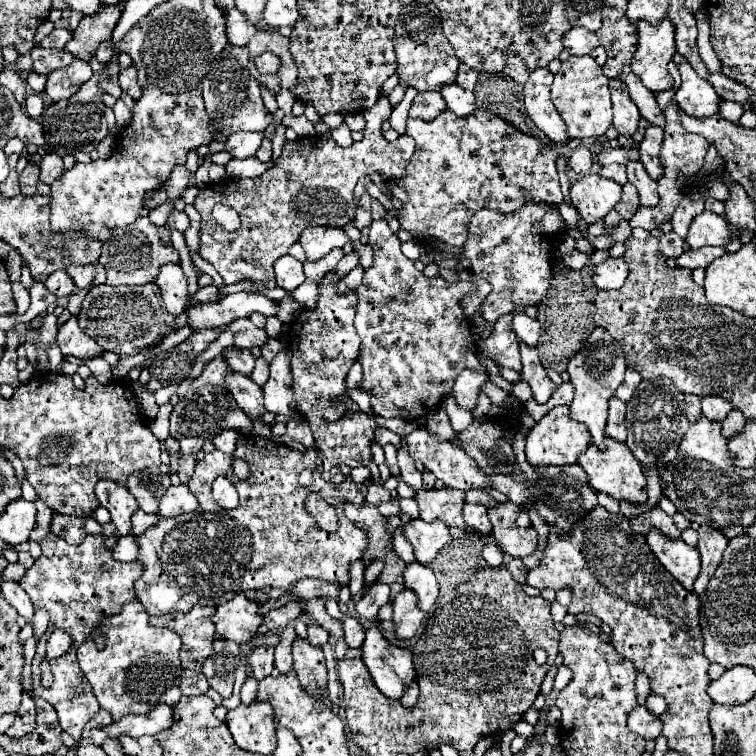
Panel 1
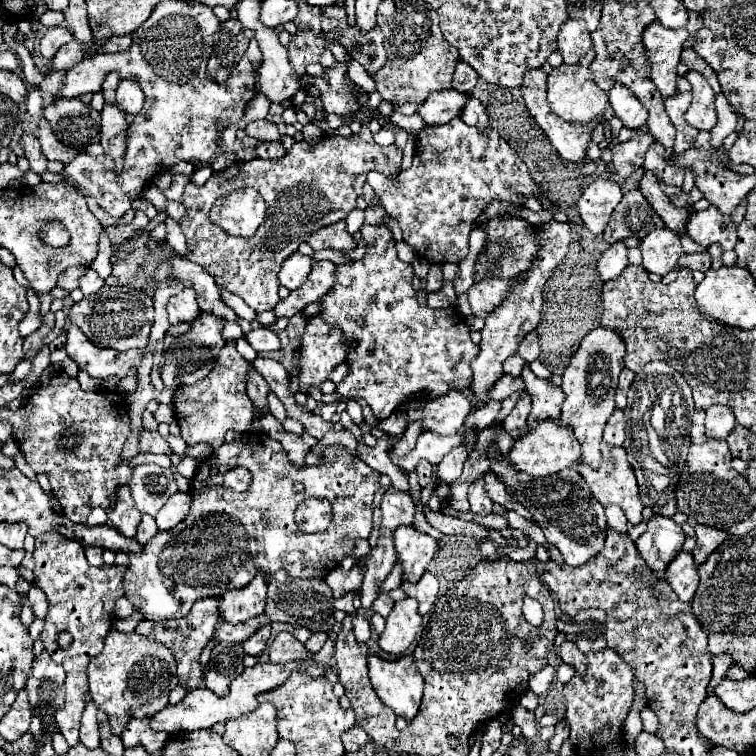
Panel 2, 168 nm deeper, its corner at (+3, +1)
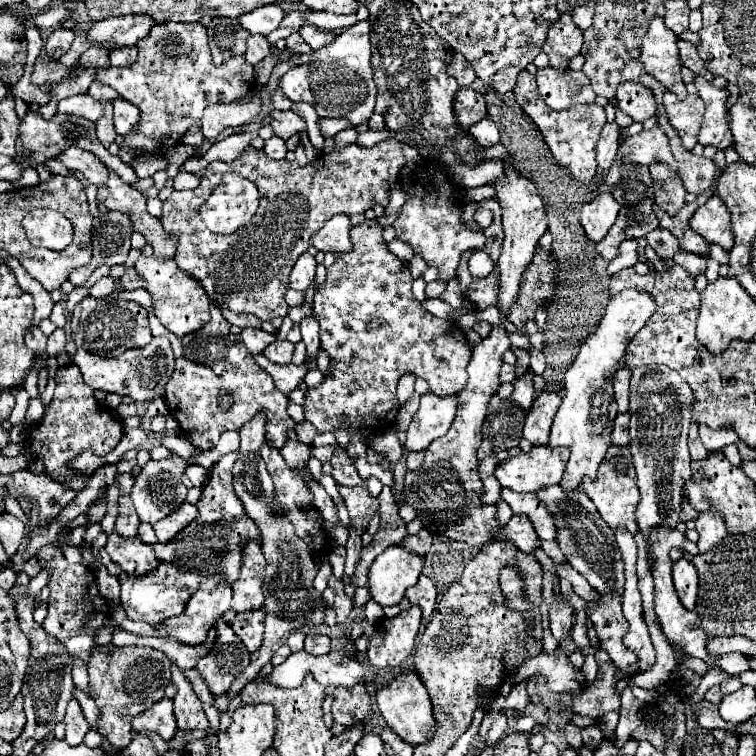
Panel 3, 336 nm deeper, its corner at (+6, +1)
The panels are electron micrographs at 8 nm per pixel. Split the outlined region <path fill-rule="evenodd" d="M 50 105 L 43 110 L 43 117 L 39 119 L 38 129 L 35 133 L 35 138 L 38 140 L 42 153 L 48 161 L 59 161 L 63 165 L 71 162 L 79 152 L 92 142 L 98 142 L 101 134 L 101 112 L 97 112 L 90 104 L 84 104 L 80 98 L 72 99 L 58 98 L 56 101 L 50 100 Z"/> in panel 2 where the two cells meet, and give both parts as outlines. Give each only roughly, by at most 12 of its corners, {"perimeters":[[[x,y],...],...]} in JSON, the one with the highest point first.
{"perimeters":[[[80,98],[50,100],[43,118],[80,151],[101,134],[101,112]],[[41,118],[35,138],[48,161],[63,165],[80,150],[56,139],[50,123]]]}

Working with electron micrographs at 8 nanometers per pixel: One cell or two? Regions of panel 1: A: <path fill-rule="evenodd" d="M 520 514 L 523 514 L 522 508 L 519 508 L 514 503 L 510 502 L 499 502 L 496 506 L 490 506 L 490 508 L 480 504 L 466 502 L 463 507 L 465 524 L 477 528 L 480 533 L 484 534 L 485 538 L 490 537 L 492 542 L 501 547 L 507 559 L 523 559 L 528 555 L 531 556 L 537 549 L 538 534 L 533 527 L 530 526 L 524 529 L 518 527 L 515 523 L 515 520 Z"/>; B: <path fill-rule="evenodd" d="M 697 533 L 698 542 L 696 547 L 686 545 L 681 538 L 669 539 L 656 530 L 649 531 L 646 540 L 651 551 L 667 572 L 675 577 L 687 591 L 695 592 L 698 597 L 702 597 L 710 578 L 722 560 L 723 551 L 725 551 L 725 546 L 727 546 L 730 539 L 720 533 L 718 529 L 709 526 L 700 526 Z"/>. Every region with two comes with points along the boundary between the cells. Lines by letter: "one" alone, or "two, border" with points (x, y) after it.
A: two, border (488, 508), (487, 514), (491, 523), (490, 537)
B: two, border (696, 547), (699, 553), (700, 567), (693, 584), (694, 591)

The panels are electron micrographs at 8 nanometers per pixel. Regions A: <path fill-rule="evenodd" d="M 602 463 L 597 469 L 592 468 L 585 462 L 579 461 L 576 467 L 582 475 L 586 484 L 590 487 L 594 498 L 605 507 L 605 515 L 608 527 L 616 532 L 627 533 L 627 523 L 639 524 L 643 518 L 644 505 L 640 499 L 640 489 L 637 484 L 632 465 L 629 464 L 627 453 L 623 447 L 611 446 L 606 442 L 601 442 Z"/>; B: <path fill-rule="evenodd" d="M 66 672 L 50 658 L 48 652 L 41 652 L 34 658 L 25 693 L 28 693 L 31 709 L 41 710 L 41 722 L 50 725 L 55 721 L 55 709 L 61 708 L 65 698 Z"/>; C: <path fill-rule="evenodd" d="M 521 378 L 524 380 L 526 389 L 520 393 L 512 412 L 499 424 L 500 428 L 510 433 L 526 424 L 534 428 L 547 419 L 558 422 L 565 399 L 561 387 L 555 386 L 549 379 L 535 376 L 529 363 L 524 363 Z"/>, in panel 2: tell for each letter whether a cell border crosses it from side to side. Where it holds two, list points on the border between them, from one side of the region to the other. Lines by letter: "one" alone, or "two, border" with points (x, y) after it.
A: two, border (604, 506), (616, 504), (623, 511), (628, 522)
B: one
C: two, border (526, 390), (530, 399), (530, 411), (526, 418), (527, 423)

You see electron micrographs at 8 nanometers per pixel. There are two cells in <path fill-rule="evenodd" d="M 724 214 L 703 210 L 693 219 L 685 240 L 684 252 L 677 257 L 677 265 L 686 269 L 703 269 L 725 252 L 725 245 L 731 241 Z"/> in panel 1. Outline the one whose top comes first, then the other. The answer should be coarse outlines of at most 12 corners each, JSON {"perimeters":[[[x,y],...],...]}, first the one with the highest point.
{"perimeters":[[[703,210],[685,245],[724,248],[731,241],[726,215]],[[705,246],[685,248],[677,265],[686,269],[703,269],[725,248]]]}

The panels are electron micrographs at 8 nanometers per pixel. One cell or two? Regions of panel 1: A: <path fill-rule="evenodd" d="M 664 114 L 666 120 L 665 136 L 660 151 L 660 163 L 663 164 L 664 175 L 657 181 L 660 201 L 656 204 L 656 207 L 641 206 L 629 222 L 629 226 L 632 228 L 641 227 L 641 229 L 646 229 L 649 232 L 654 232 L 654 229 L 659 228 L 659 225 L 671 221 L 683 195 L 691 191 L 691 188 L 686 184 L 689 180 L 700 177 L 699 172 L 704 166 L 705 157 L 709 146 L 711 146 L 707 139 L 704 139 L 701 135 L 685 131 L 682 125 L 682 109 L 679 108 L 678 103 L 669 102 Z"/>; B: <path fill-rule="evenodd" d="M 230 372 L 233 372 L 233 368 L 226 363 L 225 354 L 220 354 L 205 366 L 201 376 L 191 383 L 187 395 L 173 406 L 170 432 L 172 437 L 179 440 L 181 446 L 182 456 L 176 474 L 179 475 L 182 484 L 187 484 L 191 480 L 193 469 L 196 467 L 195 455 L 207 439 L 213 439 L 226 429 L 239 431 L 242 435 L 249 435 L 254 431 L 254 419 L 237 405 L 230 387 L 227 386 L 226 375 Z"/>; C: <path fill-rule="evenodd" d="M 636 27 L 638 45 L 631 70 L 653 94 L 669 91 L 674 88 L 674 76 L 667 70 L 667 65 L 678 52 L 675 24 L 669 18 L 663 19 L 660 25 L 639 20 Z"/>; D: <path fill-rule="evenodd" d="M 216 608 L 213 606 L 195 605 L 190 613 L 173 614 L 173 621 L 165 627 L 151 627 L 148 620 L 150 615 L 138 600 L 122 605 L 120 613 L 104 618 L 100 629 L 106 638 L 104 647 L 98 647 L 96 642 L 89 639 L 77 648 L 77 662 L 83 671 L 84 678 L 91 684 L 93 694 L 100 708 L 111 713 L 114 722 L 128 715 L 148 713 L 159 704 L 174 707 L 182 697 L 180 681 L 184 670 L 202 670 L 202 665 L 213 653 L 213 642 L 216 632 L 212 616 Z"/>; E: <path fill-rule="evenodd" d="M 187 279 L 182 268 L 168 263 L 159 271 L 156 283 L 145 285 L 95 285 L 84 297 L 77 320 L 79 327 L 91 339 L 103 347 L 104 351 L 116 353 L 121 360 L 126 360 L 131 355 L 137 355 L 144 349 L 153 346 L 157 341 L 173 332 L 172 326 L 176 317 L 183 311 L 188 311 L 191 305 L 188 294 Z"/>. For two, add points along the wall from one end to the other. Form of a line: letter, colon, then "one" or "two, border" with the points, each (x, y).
A: one
B: one
C: one
D: two, border (167, 628), (179, 637), (181, 643), (179, 661), (184, 669)
E: two, border (156, 283), (163, 306), (175, 317)

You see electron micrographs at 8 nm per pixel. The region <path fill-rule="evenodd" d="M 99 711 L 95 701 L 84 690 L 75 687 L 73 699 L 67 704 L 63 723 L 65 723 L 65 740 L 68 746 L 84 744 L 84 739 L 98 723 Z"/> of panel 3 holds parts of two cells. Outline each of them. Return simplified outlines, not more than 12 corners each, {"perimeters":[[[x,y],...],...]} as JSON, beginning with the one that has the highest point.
{"perimeters":[[[79,687],[73,699],[82,706],[92,728],[98,723],[99,711],[95,701]],[[77,700],[68,702],[62,722],[67,745],[84,744],[92,726]]]}

